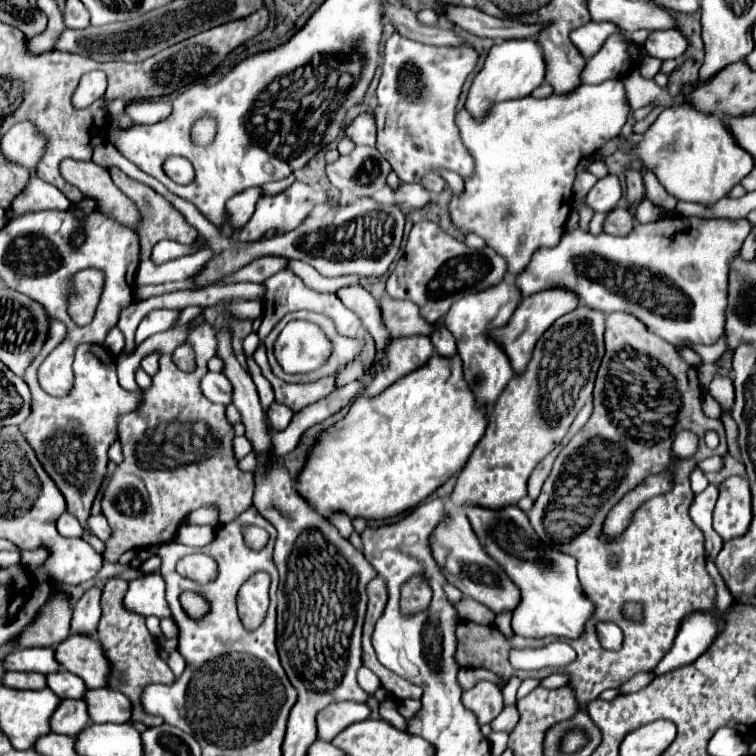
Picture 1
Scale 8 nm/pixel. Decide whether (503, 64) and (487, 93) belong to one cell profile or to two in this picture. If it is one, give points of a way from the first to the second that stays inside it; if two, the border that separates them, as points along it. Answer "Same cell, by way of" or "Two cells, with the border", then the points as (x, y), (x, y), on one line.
Same cell, by way of (501, 79)

